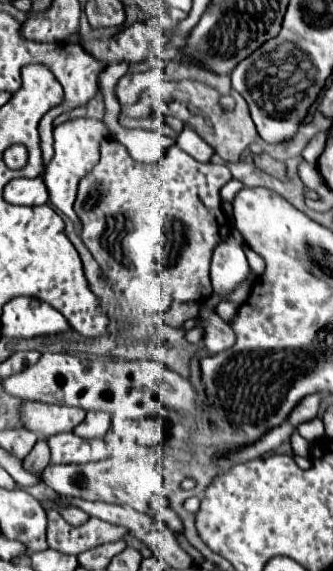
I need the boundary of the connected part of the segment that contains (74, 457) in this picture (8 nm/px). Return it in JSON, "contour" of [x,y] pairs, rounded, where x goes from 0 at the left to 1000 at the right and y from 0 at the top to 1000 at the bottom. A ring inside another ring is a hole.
{"contour":[[[171,758],[135,772],[147,779],[153,811],[267,811],[327,800],[321,779],[303,769],[249,769],[225,758]]]}

